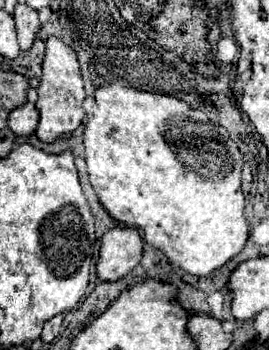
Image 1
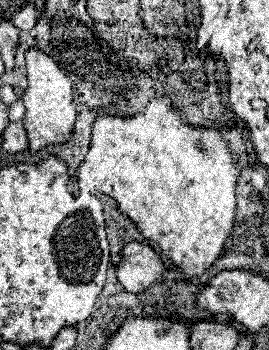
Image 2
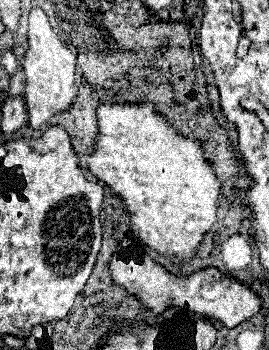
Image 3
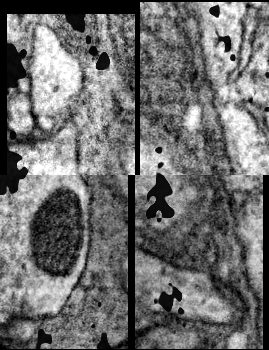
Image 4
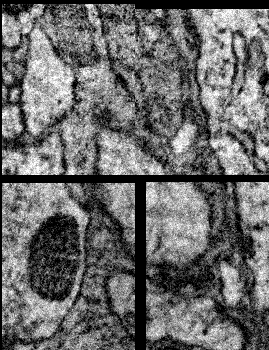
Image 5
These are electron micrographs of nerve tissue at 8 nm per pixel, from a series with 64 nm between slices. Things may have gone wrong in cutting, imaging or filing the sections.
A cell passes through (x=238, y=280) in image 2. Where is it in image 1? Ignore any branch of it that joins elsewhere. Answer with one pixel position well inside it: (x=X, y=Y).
(x=257, y=284)

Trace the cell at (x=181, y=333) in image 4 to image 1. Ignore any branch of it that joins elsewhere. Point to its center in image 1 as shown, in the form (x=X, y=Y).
(x=205, y=330)

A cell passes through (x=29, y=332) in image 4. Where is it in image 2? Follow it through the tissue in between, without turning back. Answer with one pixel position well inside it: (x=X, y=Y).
(x=65, y=341)

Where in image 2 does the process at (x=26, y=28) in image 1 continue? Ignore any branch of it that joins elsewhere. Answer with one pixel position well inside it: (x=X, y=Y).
(x=7, y=35)

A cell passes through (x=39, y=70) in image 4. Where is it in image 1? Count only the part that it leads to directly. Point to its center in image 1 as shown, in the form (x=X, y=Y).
(x=61, y=101)

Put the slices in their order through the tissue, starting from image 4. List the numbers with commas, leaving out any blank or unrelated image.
4, 5, 3, 2, 1

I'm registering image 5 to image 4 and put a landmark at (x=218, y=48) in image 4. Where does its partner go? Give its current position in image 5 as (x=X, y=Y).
(x=210, y=77)

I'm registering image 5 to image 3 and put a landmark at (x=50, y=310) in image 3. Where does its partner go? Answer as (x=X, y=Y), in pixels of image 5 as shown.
(x=38, y=329)

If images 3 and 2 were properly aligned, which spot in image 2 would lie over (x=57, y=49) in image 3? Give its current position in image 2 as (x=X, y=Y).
(x=53, y=75)

